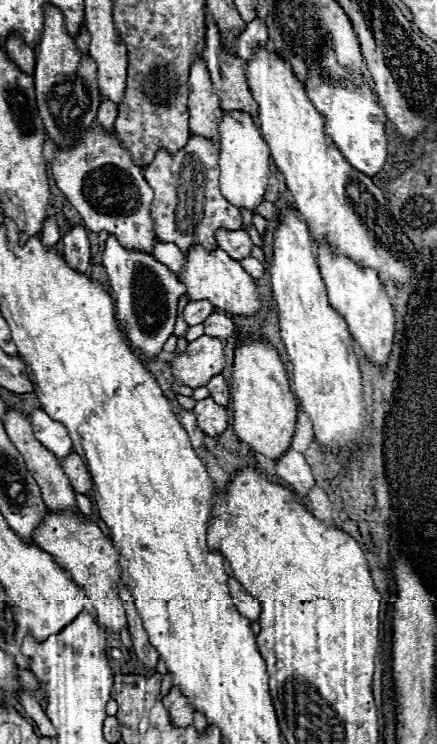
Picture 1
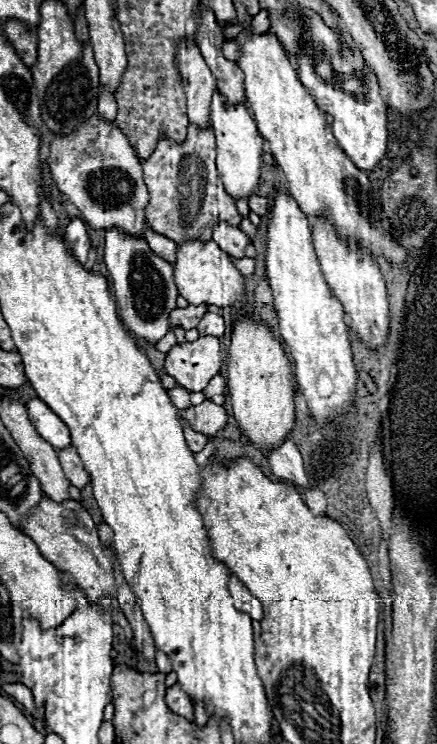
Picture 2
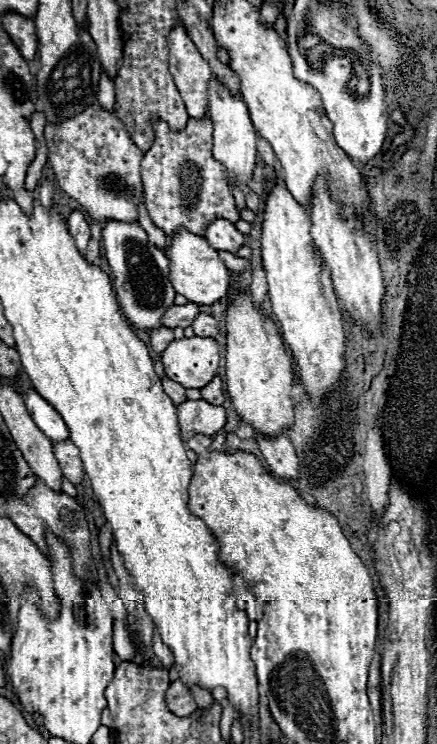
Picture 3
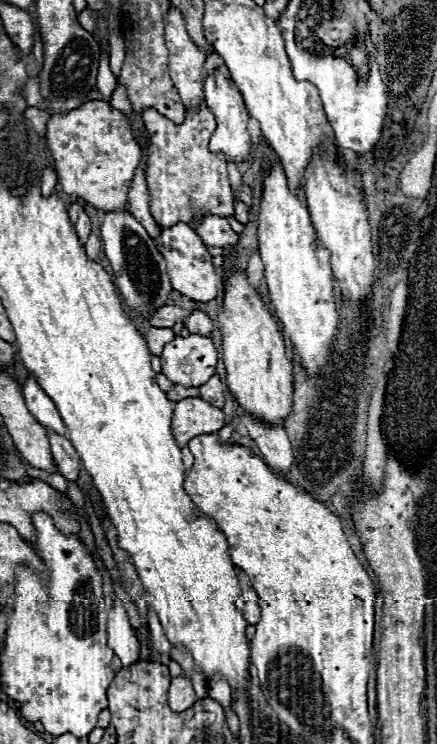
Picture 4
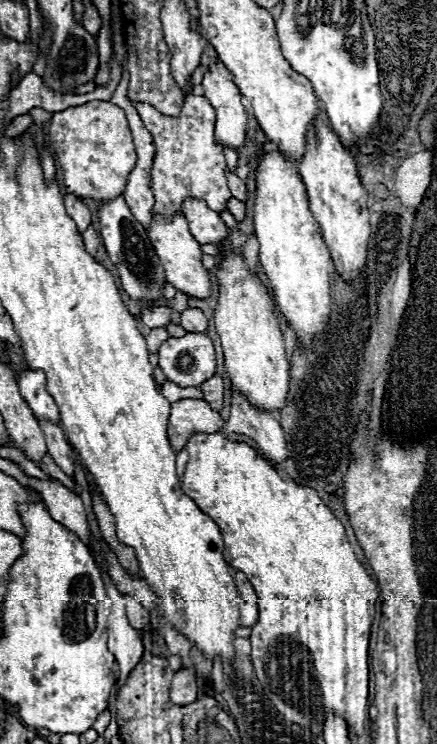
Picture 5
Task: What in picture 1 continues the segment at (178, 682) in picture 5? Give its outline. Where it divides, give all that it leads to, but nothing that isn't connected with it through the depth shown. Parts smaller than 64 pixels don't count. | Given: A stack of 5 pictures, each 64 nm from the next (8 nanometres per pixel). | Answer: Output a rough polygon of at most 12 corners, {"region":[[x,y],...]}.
{"region":[[172,688],[164,696],[164,708],[178,728],[192,724],[190,702]]}

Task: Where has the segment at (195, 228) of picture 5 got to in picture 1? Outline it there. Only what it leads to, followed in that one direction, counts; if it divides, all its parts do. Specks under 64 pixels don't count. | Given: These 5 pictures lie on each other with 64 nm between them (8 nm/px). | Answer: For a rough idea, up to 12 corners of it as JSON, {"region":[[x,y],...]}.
{"region":[[218,230],[218,248],[236,260],[250,258],[246,230]]}

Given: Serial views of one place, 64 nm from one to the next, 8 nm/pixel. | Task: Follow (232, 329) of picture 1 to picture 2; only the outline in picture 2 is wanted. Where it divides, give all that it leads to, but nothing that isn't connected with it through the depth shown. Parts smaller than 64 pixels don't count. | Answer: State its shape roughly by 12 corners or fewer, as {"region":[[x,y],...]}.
{"region":[[208,314],[200,320],[200,334],[224,336],[226,322],[222,316]]}

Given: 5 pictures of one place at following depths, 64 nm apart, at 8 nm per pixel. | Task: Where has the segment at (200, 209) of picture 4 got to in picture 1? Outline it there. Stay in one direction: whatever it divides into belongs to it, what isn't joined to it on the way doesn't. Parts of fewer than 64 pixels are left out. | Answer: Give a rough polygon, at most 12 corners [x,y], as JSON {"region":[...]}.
{"region":[[190,136],[144,168],[160,242],[218,248],[242,228],[218,188],[218,148]]}

